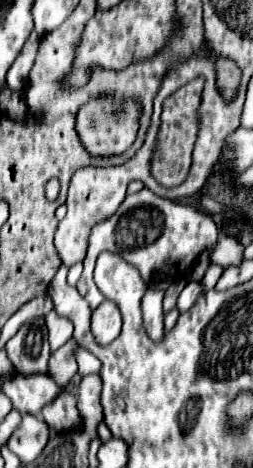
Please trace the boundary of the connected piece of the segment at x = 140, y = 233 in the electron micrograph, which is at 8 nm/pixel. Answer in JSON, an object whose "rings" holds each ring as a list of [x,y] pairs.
{"rings":[[[143,188],[141,192],[127,196],[109,220],[99,222],[91,228],[87,254],[83,260],[83,274],[77,282],[77,290],[89,302],[91,310],[95,310],[103,302],[103,295],[93,279],[93,271],[97,256],[105,250],[119,254],[125,262],[135,266],[143,282],[149,284],[155,274],[187,274],[193,262],[199,258],[199,254],[217,242],[217,234],[219,230],[211,214],[187,204],[177,204],[169,198],[153,194],[149,188]]]}

